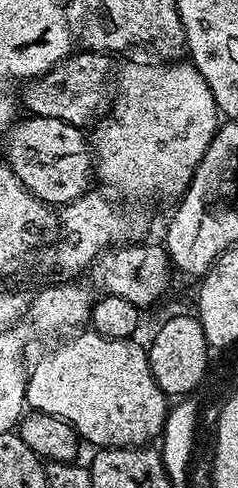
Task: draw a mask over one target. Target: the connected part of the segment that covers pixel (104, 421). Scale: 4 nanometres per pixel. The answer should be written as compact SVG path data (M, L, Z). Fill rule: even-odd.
M80 330L75 333L76 336L73 338L73 340L68 340L65 342L65 344L60 344L57 346L56 349L53 350L53 352L48 352L45 354L44 357L41 358L40 361L36 364L36 369L33 367L31 369L30 375L28 377L28 395L26 397L26 404L29 409L31 409L32 412L41 412L42 414L50 414L54 418L62 418L68 425L70 425L75 431L76 435L80 437L81 441L87 442L88 440L92 444L96 444L95 447L97 449L102 448L143 448L145 446L151 445L153 441L157 439L163 433L164 431L164 419L168 416L168 410L170 407L170 400L169 397L165 396L163 390L158 386L158 382L154 382L154 374L150 370L150 362L148 361L148 350L147 347L142 343L139 344L139 339L136 338L129 338L127 340L119 340L118 338L106 338L102 334L98 334L97 332L91 331L91 330Z

